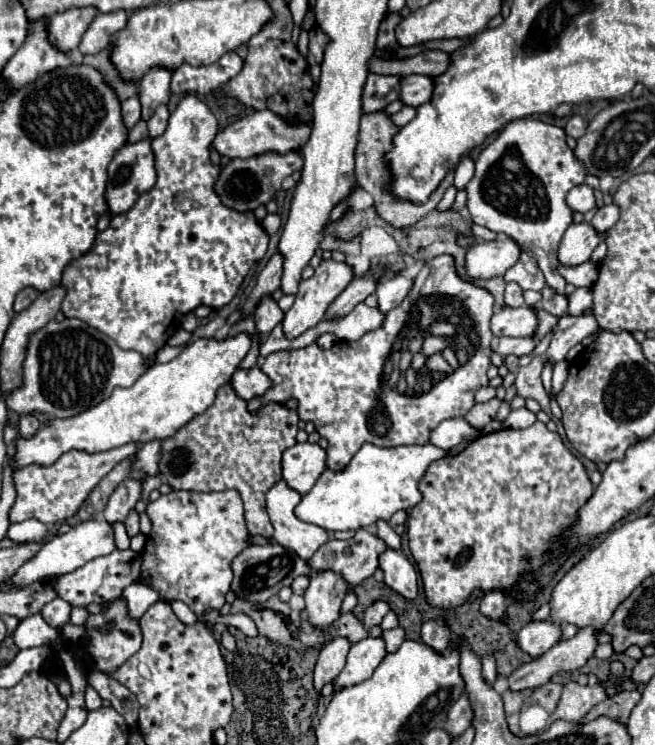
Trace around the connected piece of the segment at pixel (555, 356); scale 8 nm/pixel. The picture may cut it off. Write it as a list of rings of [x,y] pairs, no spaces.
[[[583,311],[577,317],[575,315],[561,317],[559,323],[557,323],[557,329],[553,331],[551,345],[545,351],[545,359],[549,359],[551,363],[563,361],[567,351],[573,345],[581,343],[589,335],[595,335],[597,331],[599,331],[599,325],[597,325],[597,319],[595,319],[593,311]]]

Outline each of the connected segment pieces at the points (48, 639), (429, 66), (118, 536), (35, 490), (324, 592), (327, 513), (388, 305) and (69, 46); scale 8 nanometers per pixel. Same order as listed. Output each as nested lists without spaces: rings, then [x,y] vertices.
[[[37,613],[19,621],[19,627],[15,629],[13,639],[19,649],[27,649],[27,647],[39,647],[39,645],[55,645],[61,641],[61,635],[57,629],[49,627],[43,621],[43,617]]]
[[[423,51],[415,57],[409,59],[395,59],[395,61],[383,61],[383,59],[371,59],[369,61],[369,71],[375,73],[385,73],[385,75],[443,75],[449,69],[451,55],[445,51]]]
[[[117,521],[117,523],[113,525],[113,529],[115,529],[115,545],[117,545],[119,549],[127,549],[127,547],[129,547],[129,535],[127,535],[127,531],[125,531],[125,525],[123,525],[121,521]]]
[[[127,443],[103,453],[87,453],[87,451],[67,451],[65,455],[61,455],[53,465],[45,467],[45,465],[29,465],[29,467],[21,467],[15,471],[13,479],[15,479],[15,489],[17,489],[17,499],[15,505],[11,507],[11,523],[17,521],[25,521],[29,517],[39,519],[45,525],[53,525],[57,521],[65,521],[71,519],[77,509],[81,507],[81,503],[87,499],[87,495],[91,493],[91,489],[121,461],[129,459],[131,455],[135,455],[139,449],[139,445]]]
[[[319,571],[317,575],[313,575],[303,595],[309,623],[319,629],[331,625],[339,617],[347,591],[347,581],[335,571]]]
[[[365,443],[343,471],[325,469],[321,473],[313,489],[305,493],[301,503],[295,507],[295,515],[301,521],[319,525],[327,531],[357,531],[379,519],[387,521],[395,511],[411,509],[423,499],[419,483],[427,467],[443,457],[447,457],[447,451],[433,443],[399,447],[377,447]]]
[[[397,275],[393,279],[381,281],[381,287],[377,287],[379,311],[387,313],[393,307],[397,307],[407,297],[407,293],[411,291],[411,287],[413,287],[413,281],[407,279],[407,277],[403,277],[403,275]]]
[[[71,7],[63,13],[57,13],[51,17],[49,23],[49,39],[51,43],[61,51],[73,51],[87,27],[91,25],[93,17],[97,15],[95,7]]]

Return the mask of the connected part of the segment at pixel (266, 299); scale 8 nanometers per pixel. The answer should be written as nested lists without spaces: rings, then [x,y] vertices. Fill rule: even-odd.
[[[263,295],[261,301],[259,301],[257,307],[255,307],[253,317],[255,317],[257,331],[261,333],[261,339],[263,339],[263,337],[267,337],[267,335],[273,331],[273,327],[283,319],[283,311],[279,309],[277,301],[273,299],[273,295]]]

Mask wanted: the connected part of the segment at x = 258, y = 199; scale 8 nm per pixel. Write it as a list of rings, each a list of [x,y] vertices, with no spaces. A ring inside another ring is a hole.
[[[291,151],[287,155],[277,155],[277,153],[263,153],[257,157],[249,157],[249,159],[231,159],[219,179],[217,179],[217,193],[221,195],[221,201],[227,207],[233,207],[235,211],[247,211],[247,209],[255,209],[263,203],[267,203],[277,191],[281,181],[291,175],[293,171],[301,171],[303,167],[303,157],[297,151]]]

